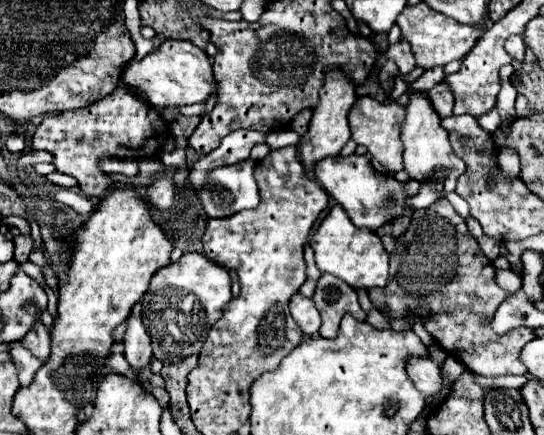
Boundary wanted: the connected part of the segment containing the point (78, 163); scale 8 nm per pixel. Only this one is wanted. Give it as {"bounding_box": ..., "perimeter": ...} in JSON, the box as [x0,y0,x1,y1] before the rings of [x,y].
{"bounding_box":[30,85,168,197],"perimeter":[[[118,85],[114,93],[92,105],[46,117],[38,125],[30,141],[30,147],[52,151],[54,165],[58,167],[58,171],[76,177],[80,181],[80,189],[84,195],[104,197],[104,193],[108,191],[108,179],[98,169],[102,157],[106,155],[114,159],[156,157],[166,135],[168,127],[164,119],[154,111],[154,107],[138,99],[134,93],[124,93],[124,89]]]}

